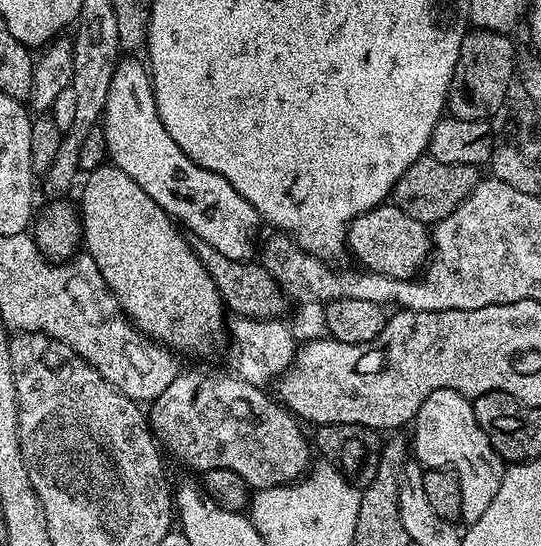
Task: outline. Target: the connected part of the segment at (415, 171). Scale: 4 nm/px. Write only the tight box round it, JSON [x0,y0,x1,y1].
[392,154,479,226]

